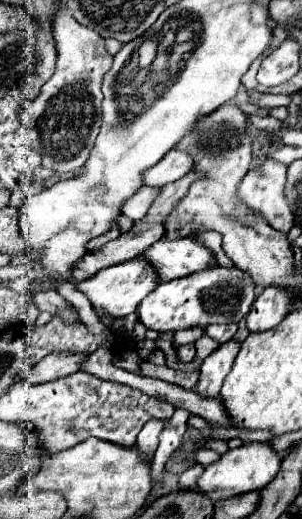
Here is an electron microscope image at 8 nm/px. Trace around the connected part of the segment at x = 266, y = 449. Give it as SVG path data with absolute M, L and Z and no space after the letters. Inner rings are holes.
M258 441L244 443L236 449L226 451L224 455L220 455L218 461L206 467L206 471L198 479L198 491L206 493L212 501L220 501L220 499L248 493L248 491L258 491L266 487L278 475L280 465L282 465L282 457L274 451L270 443L258 443Z

